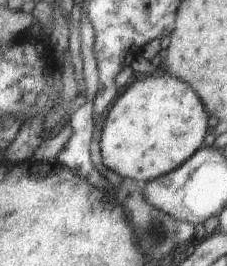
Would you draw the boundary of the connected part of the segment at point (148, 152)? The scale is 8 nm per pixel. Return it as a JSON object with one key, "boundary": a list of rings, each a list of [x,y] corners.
{"boundary":[[[165,72],[150,75],[149,77],[145,77],[145,79],[135,81],[135,83],[133,83],[133,85],[131,85],[125,93],[123,93],[123,95],[119,95],[119,97],[115,98],[113,107],[109,107],[104,116],[105,125],[103,125],[103,131],[100,139],[103,164],[107,169],[121,175],[121,177],[133,179],[135,182],[149,182],[157,179],[157,177],[161,177],[171,171],[174,171],[177,167],[180,167],[183,163],[185,163],[185,161],[188,161],[199,149],[201,149],[203,142],[205,141],[205,137],[208,135],[208,131],[210,130],[210,116],[207,114],[207,111],[205,110],[201,99],[197,96],[197,93],[185,81],[182,81],[174,76],[167,76]]]}

